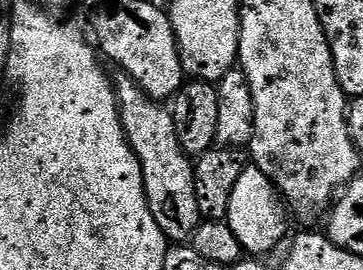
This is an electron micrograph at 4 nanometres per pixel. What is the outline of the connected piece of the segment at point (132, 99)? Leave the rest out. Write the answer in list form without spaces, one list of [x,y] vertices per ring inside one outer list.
[[[116,78],[114,84],[121,123],[133,153],[137,153],[137,161],[141,161],[149,209],[167,240],[175,245],[190,244],[201,222],[195,192],[195,168],[181,149],[181,141],[177,141],[177,125],[173,125],[170,110],[162,102],[149,98],[129,78]]]

